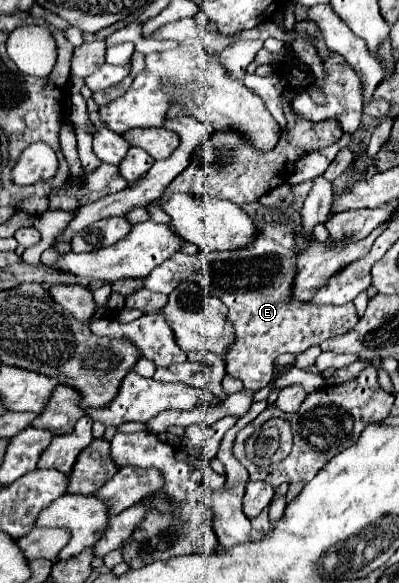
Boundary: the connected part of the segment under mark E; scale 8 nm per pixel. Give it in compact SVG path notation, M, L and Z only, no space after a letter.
M275 214L257 230L255 242L247 244L247 248L209 254L177 252L145 278L145 288L161 294L169 294L183 280L193 280L227 306L229 322L235 332L225 356L227 374L239 378L243 386L253 392L271 382L277 356L285 352L301 354L327 338L349 332L359 322L355 304L315 308L311 302L295 300L293 284L299 256L295 236L293 220L285 214Z

